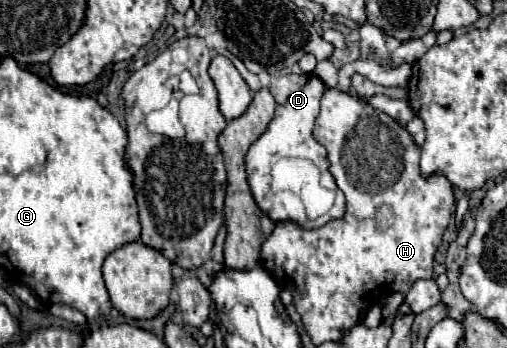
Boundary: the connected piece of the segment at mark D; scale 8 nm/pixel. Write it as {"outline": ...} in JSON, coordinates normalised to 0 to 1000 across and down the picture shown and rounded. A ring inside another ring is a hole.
{"outline":[[[566,213],[566,218],[538,218],[535,224],[531,259],[546,287],[542,333],[531,351],[527,374],[495,414],[495,425],[491,425],[487,448],[483,448],[483,483],[487,483],[487,523],[495,534],[495,552],[499,552],[499,569],[503,569],[507,592],[542,638],[582,632],[602,655],[633,655],[641,638],[673,626],[680,615],[677,552],[661,534],[661,523],[657,523],[657,511],[653,511],[653,500],[645,489],[645,437],[617,397],[617,362],[621,362],[621,345],[629,333],[629,287],[633,287],[641,253],[645,247],[621,213],[594,213],[594,218]],[[566,448],[586,448],[594,460],[609,460],[629,489],[633,534],[641,534],[641,546],[653,546],[661,557],[657,592],[641,615],[633,615],[625,626],[609,626],[606,598],[602,598],[598,575],[586,557],[578,557],[578,552],[570,552],[570,557],[542,552],[535,540],[535,483],[546,471],[546,460],[566,454]]]}

